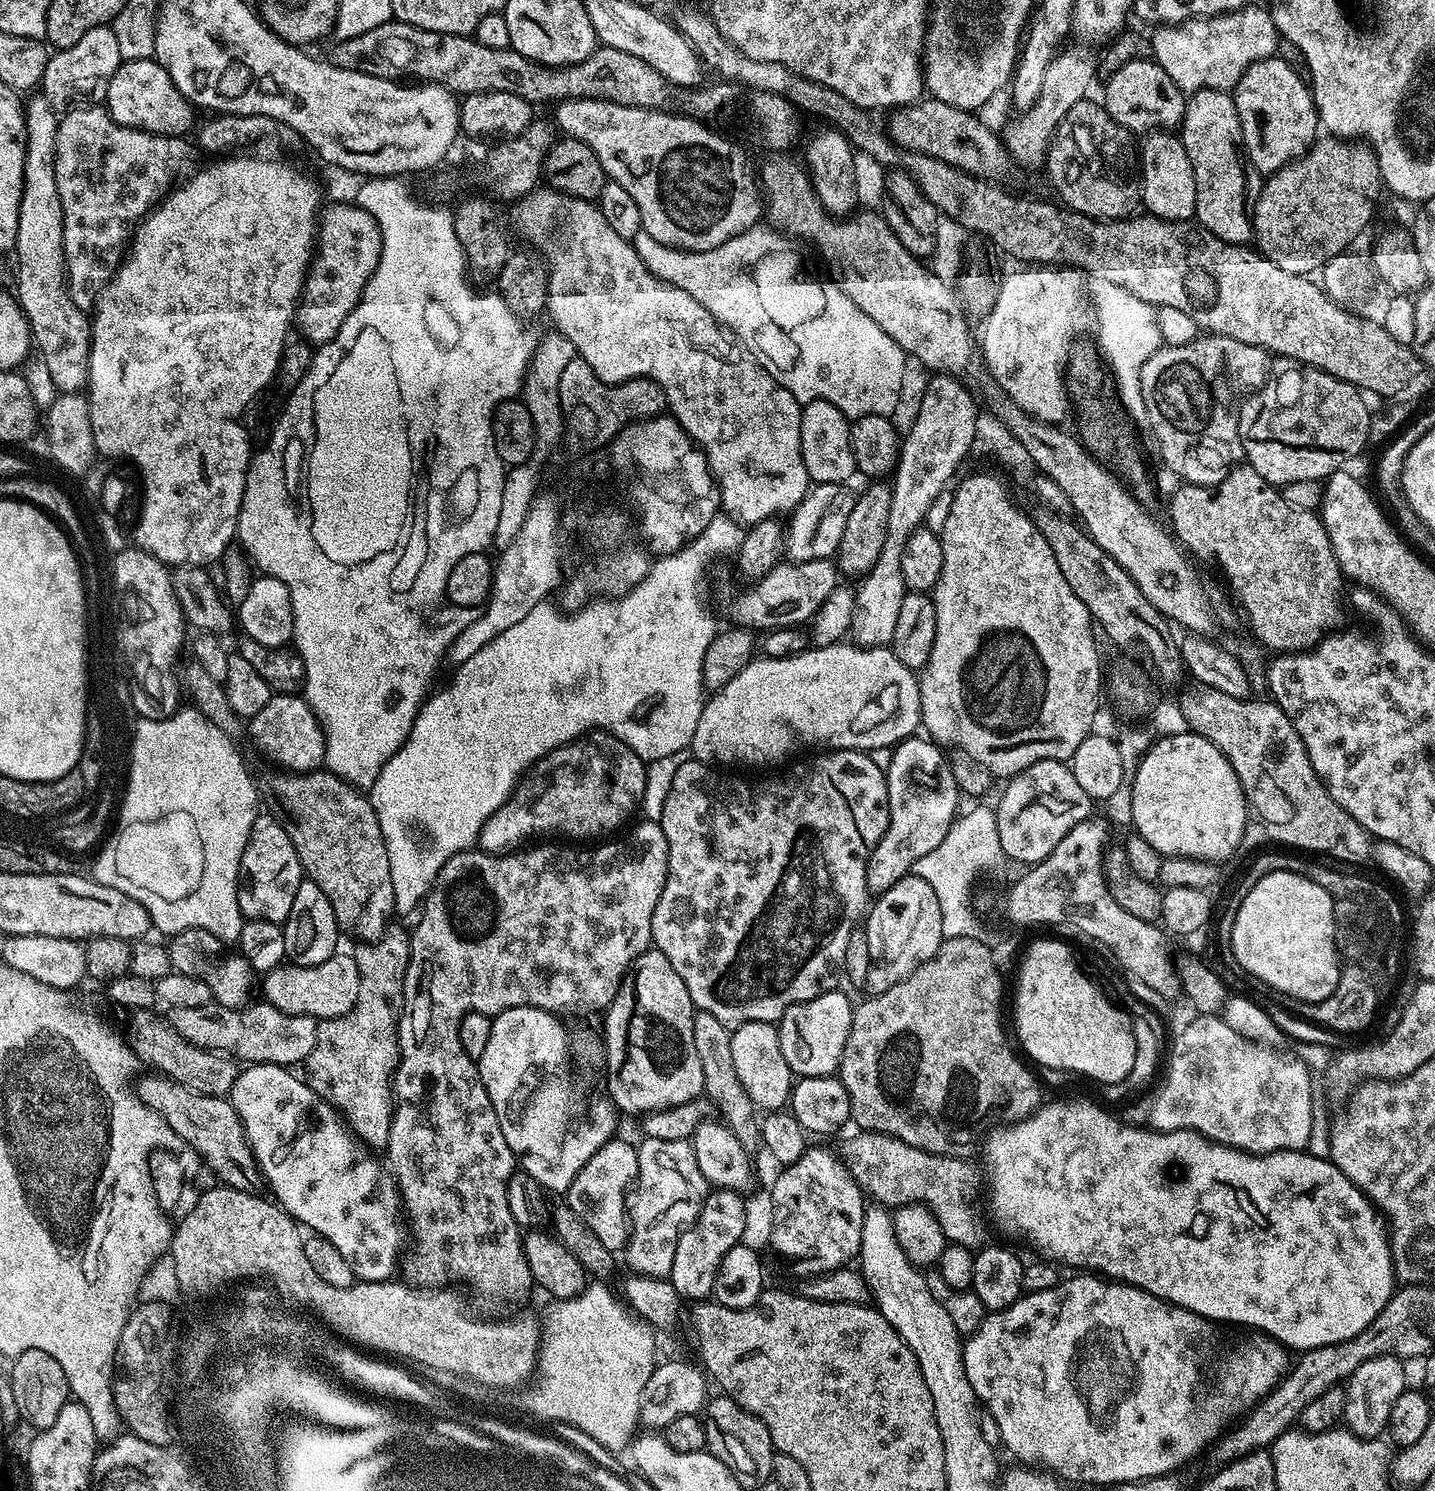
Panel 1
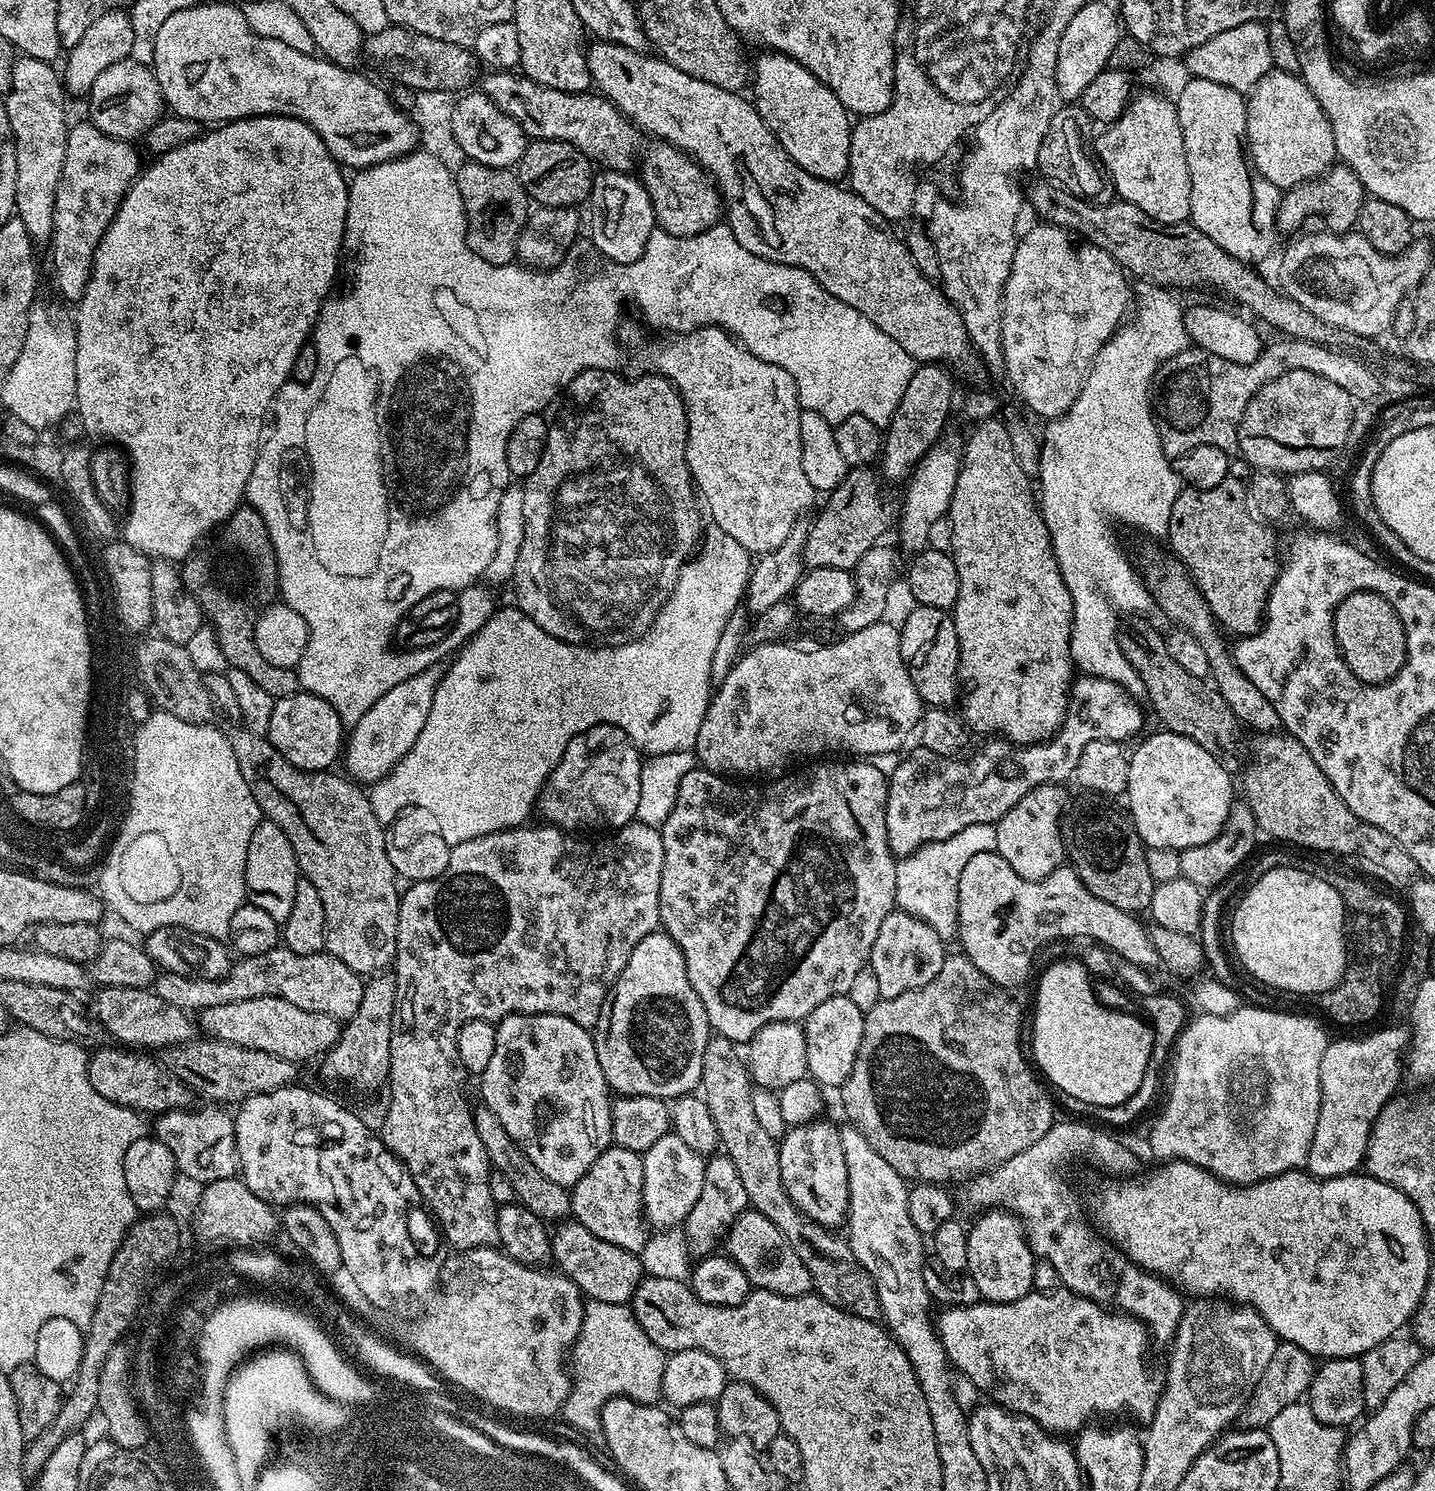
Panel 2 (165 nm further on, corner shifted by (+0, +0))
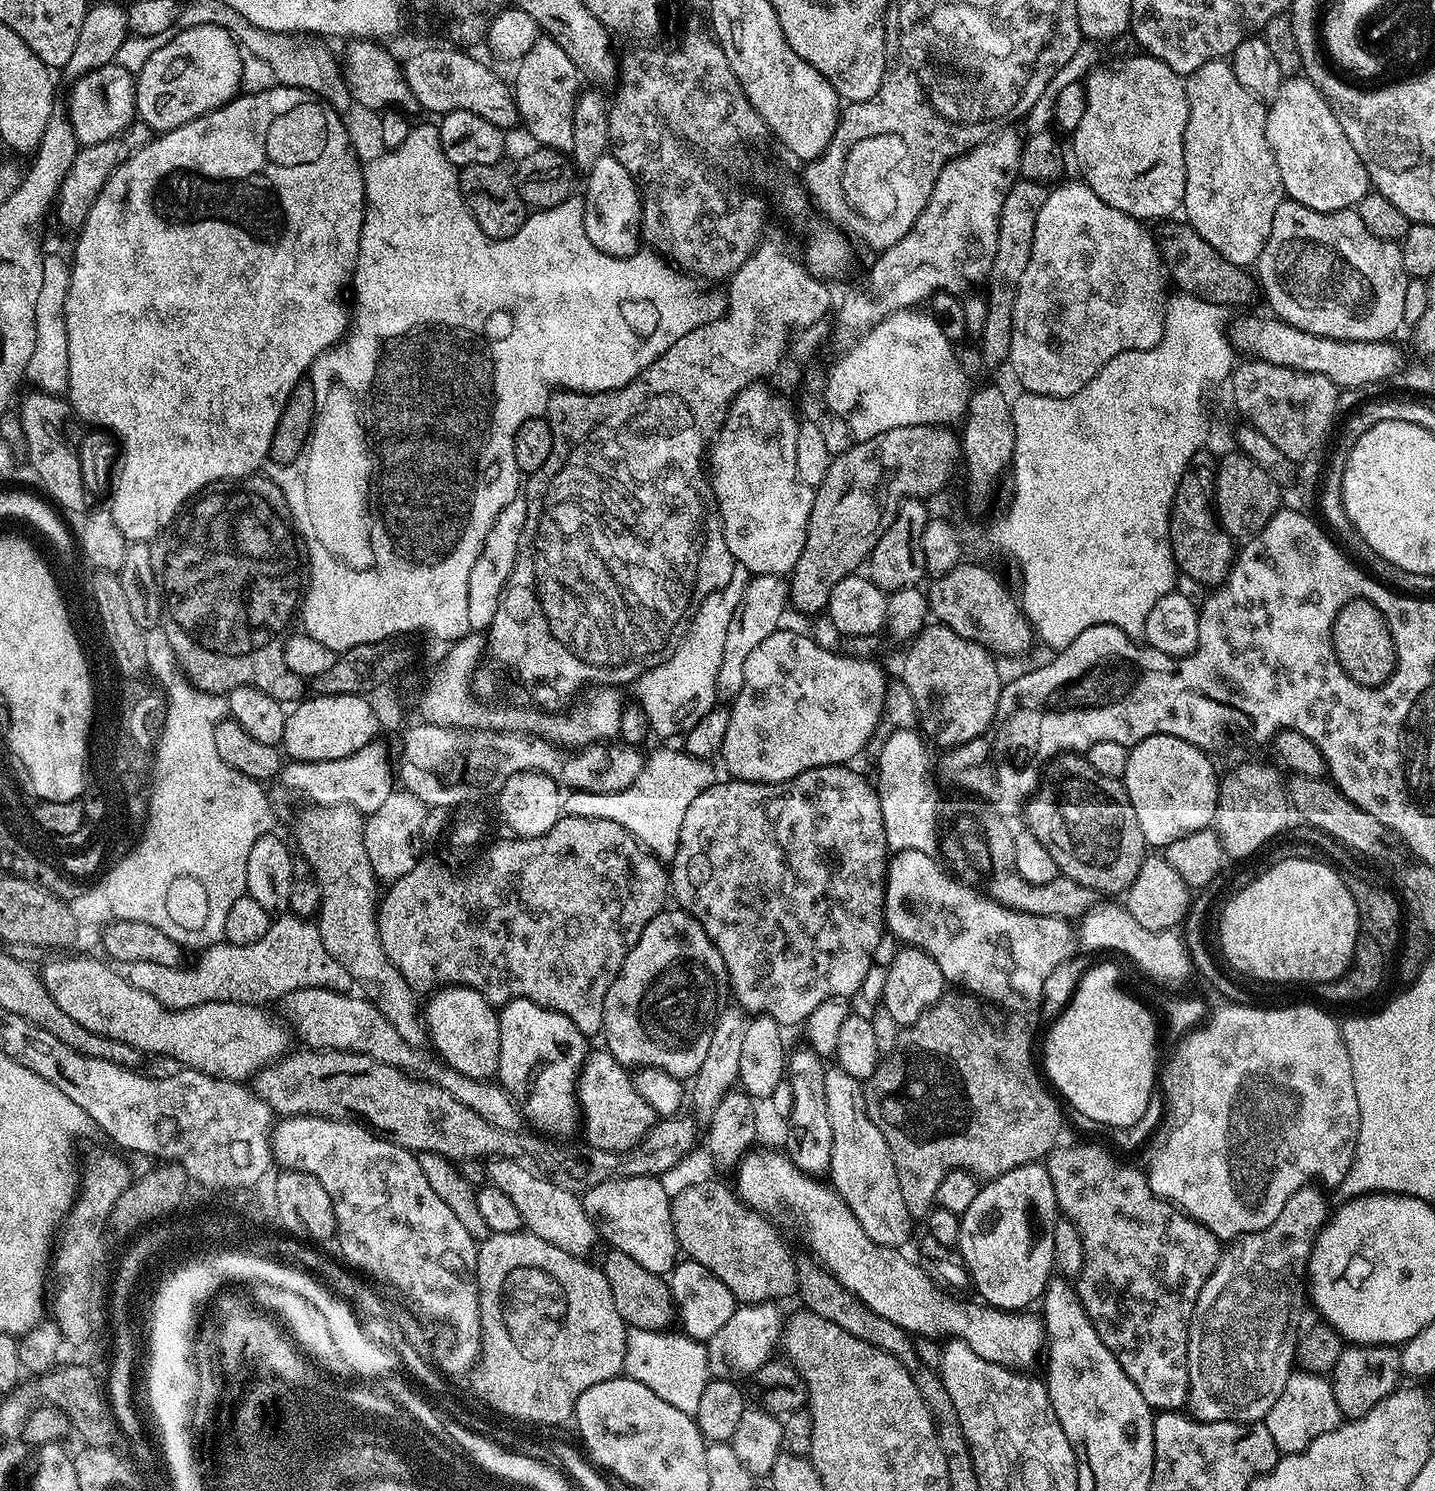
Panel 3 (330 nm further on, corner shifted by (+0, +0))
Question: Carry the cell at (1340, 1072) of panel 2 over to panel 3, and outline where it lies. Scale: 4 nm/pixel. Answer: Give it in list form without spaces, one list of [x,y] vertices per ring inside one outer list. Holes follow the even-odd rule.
[[[1316,1186],[1299,1188],[1286,1206],[1282,1206],[1282,1214],[1278,1214],[1270,1226],[1261,1232],[1247,1232],[1236,1237],[1221,1251],[1214,1274],[1206,1278],[1206,1286],[1202,1286],[1198,1294],[1188,1327],[1190,1386],[1186,1408],[1195,1419],[1206,1422],[1260,1422],[1268,1415],[1270,1406],[1278,1402],[1278,1394],[1282,1394],[1286,1382],[1292,1377],[1292,1360],[1294,1364],[1297,1359],[1300,1311],[1304,1304],[1306,1308],[1305,1276],[1312,1243],[1330,1215],[1330,1207],[1323,1194]]]

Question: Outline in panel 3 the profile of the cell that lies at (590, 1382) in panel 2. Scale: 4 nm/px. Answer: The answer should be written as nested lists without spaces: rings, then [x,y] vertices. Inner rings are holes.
[[[629,1327],[624,1372],[630,1379],[642,1382],[642,1386],[650,1386],[662,1402],[670,1402],[670,1406],[682,1410],[682,1414],[695,1417],[698,1402],[710,1379],[708,1350],[701,1341],[692,1340],[676,1330],[651,1332]]]

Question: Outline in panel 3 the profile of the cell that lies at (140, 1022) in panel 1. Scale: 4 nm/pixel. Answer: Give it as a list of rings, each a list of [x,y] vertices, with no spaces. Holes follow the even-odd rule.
[[[289,1051],[254,1077],[256,1096],[262,1098],[277,1117],[324,1116],[327,1120],[359,1122],[410,1152],[437,1152],[453,1162],[497,1156],[531,1162],[547,1180],[577,1194],[590,1191],[598,1182],[618,1178],[667,1177],[667,1172],[682,1163],[696,1144],[697,1122],[692,1114],[681,1114],[653,1124],[640,1143],[625,1152],[591,1146],[568,1148],[563,1152],[547,1144],[552,1142],[543,1135],[490,1126],[484,1118],[474,1114],[474,1110],[462,1106],[462,1102],[436,1084],[421,1080],[403,1068],[378,1062],[362,1052],[300,1051],[304,1052]]]

